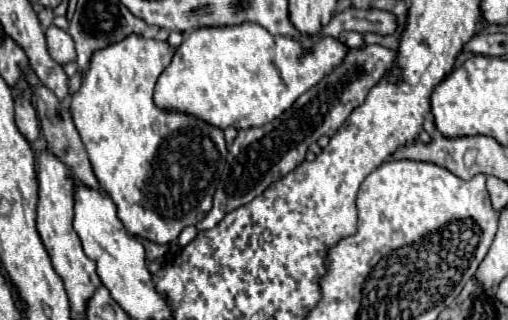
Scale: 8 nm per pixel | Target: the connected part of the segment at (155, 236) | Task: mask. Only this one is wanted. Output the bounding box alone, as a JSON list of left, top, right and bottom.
[70,35,226,243]

